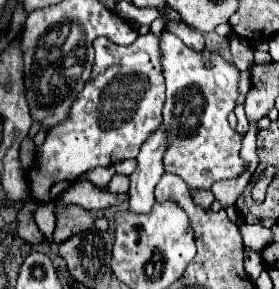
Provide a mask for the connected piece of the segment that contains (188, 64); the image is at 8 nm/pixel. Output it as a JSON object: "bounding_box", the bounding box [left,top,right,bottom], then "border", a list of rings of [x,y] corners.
{"bounding_box":[162,30,246,190],"border":[[[166,30],[162,32],[162,68],[166,80],[166,104],[162,110],[168,144],[162,158],[166,172],[178,174],[190,190],[210,190],[218,180],[238,178],[246,172],[246,162],[240,158],[242,136],[228,126],[226,116],[240,96],[240,70],[218,52],[188,48]]]}

